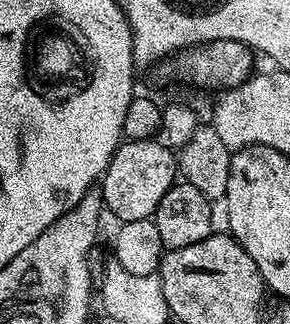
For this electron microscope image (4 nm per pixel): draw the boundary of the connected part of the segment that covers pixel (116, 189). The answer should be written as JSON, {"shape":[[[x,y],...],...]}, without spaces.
{"shape":[[[158,140],[122,141],[109,167],[105,169],[99,182],[101,198],[105,202],[105,210],[117,217],[118,223],[134,222],[144,218],[153,218],[157,213],[159,200],[178,181],[179,162],[174,151]]]}

